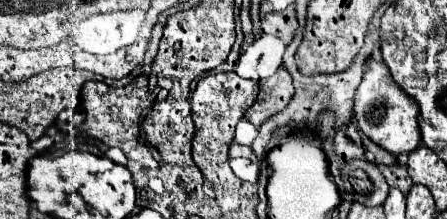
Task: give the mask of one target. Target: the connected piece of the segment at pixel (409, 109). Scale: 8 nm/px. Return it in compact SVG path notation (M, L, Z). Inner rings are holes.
M367 61L367 71L363 75L363 81L355 95L355 119L359 123L359 129L379 147L389 151L391 155L411 153L421 143L421 131L419 131L419 109L413 99L409 99L399 85L393 81L389 69L385 63Z

